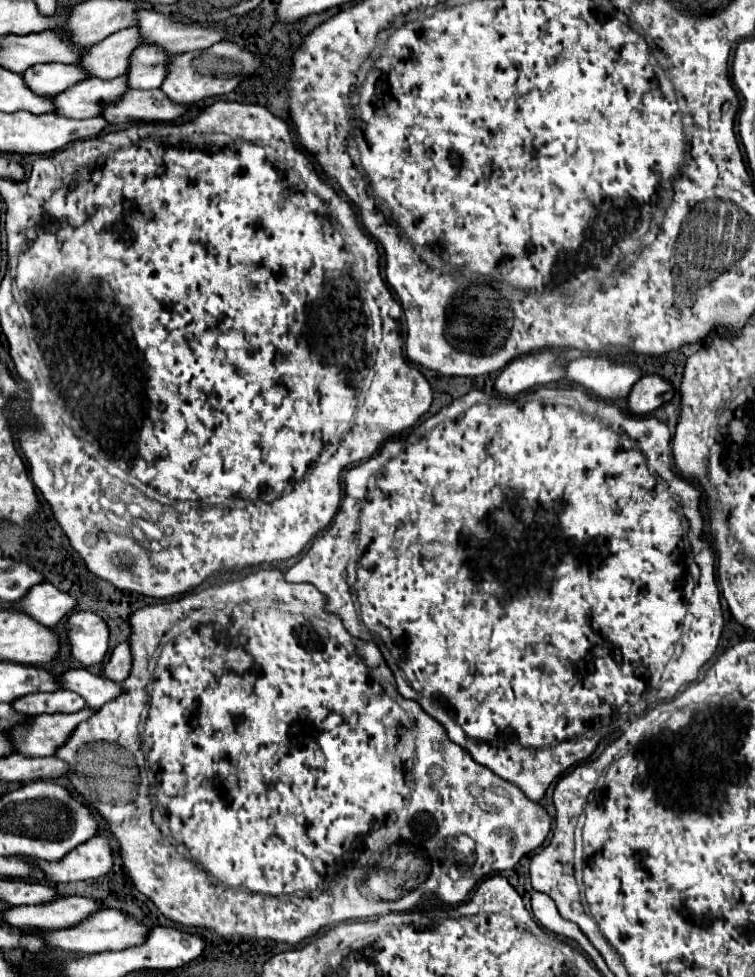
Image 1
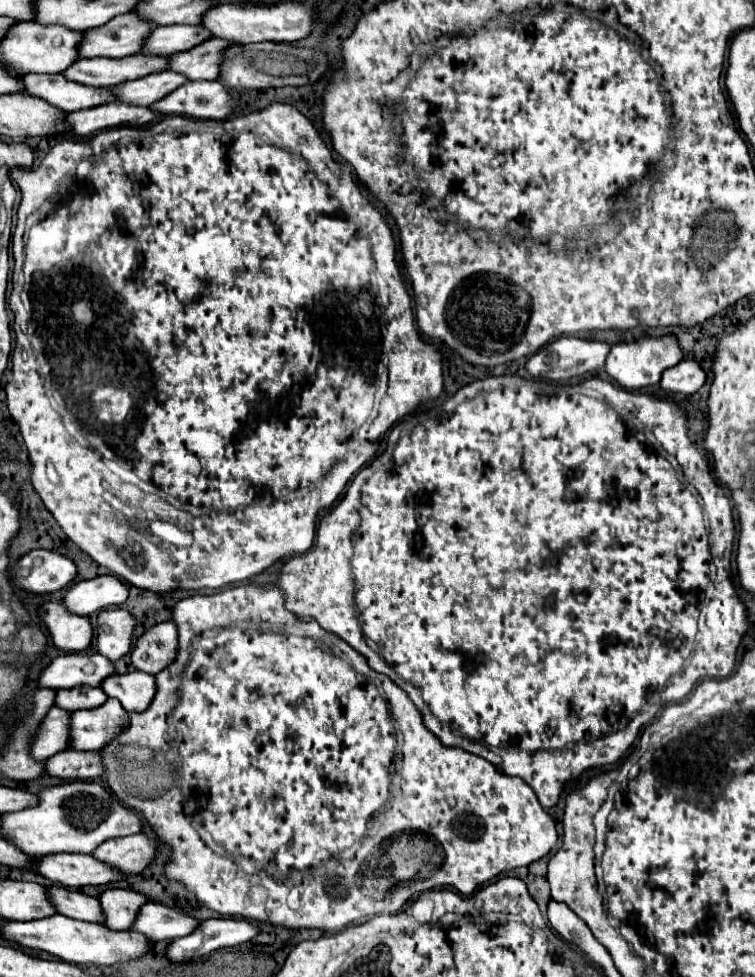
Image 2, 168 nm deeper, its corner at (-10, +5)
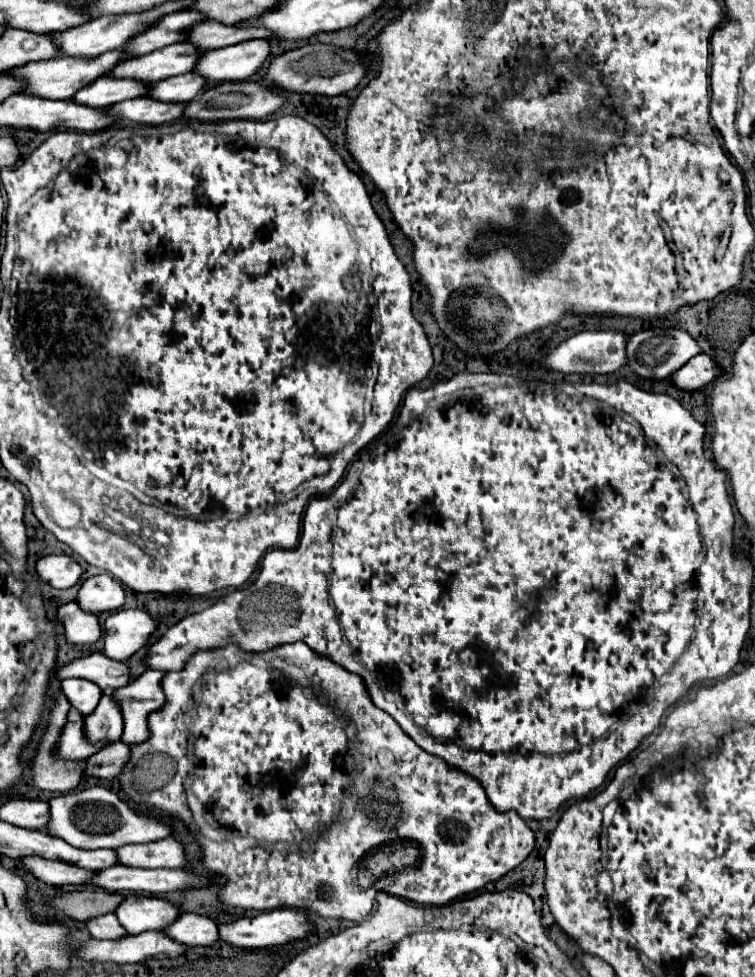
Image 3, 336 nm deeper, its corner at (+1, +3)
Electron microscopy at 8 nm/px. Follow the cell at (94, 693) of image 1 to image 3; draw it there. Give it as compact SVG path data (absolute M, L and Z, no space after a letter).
M147 669L137 679L129 681L127 685L115 689L111 697L119 703L119 709L125 717L125 731L121 741L123 743L143 743L147 733L147 713L163 707L163 689L159 689L159 681L163 679L161 671Z

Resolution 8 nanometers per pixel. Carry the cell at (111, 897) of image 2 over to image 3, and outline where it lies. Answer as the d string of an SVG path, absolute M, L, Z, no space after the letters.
M127 895L115 909L115 917L129 935L137 935L143 931L159 931L179 913L181 911L169 901L145 895Z

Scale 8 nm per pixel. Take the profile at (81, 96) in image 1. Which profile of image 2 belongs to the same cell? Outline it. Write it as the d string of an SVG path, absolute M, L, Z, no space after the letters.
M162 71L162 73L152 73L144 79L128 81L120 87L114 87L114 95L122 103L136 103L136 105L146 105L150 107L158 99L166 97L170 91L176 91L178 85L186 83L188 79L184 75L178 75L176 71Z

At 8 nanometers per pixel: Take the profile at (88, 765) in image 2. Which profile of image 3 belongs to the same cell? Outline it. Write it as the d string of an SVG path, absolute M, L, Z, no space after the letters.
M121 741L109 743L85 759L87 767L83 769L83 773L87 777L95 777L95 779L115 779L117 773L127 763L127 759L129 759L129 745L125 745Z

